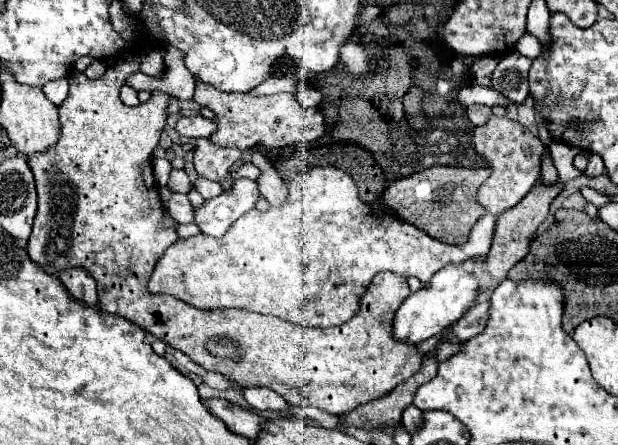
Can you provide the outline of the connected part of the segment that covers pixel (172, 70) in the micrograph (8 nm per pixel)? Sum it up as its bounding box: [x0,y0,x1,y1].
[126,46,196,100]

